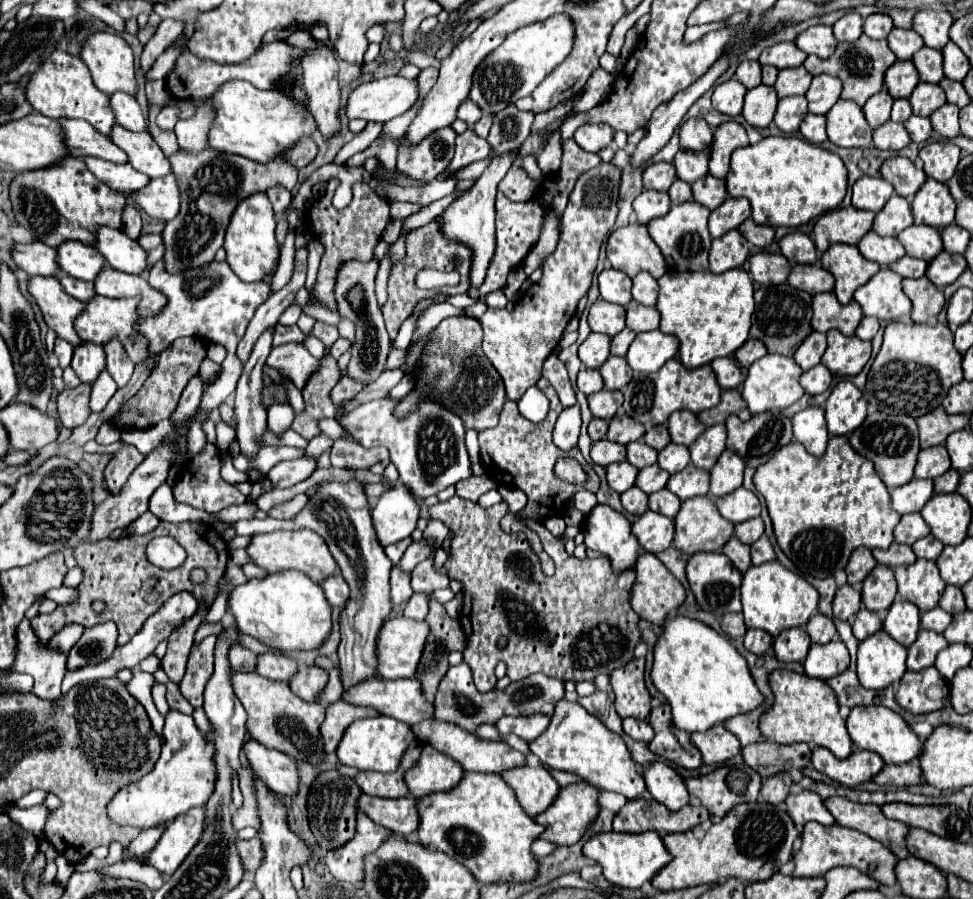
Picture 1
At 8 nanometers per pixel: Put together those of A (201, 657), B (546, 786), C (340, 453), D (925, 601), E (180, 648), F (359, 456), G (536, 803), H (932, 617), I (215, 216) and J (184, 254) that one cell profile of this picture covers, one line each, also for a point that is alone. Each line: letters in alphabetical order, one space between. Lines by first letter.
A
B G
C F
D
E
H
I J

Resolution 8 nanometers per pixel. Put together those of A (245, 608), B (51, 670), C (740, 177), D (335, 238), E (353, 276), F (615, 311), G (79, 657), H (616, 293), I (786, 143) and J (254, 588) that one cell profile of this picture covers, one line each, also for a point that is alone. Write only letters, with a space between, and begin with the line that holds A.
A J
B
C I
D
E
F
G
H

